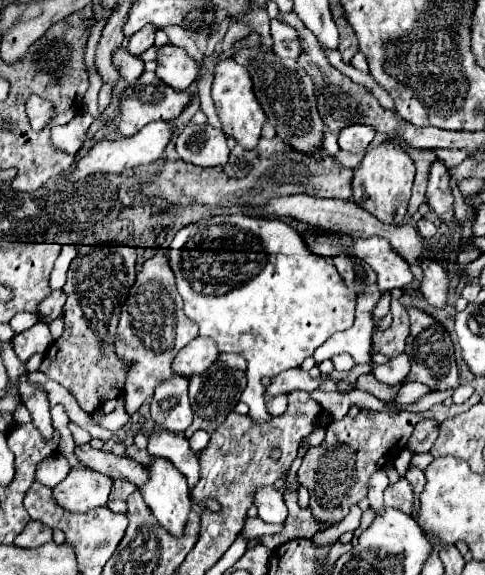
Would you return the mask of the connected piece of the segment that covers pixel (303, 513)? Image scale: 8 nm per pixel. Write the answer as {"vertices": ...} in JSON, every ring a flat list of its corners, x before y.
{"vertices":[[285,488,283,490,283,500,285,500,285,504,289,508,287,524,283,526,283,530,275,535,256,538,270,552,273,552,275,548,278,548,281,544,287,542,287,540,293,540,293,538,299,538,299,536,313,536,319,530,317,522,311,516,311,510,309,508,299,508,297,492]]}

